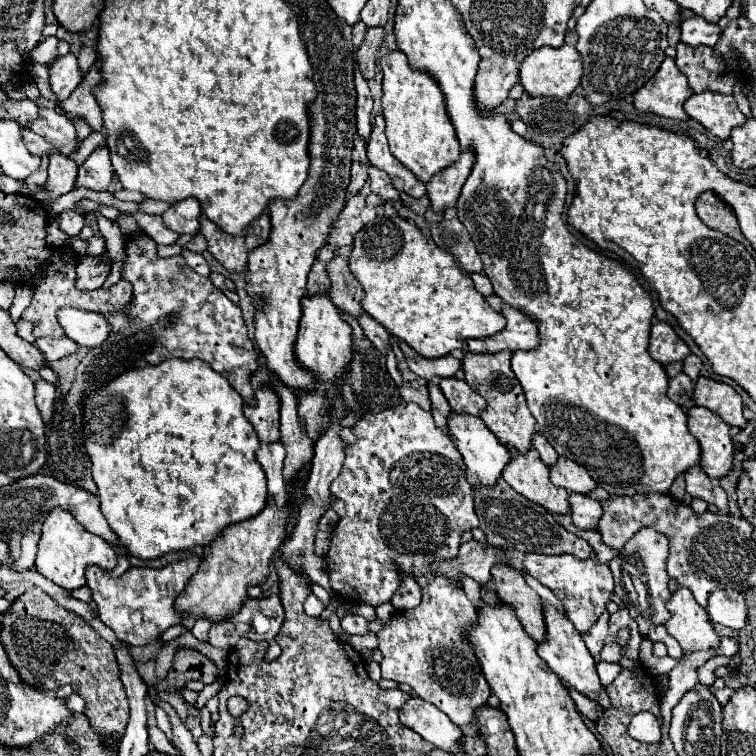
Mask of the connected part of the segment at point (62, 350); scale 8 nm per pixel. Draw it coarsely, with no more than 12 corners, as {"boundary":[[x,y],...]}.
{"boundary":[[44,337],[36,345],[48,363],[78,351],[68,337]]}

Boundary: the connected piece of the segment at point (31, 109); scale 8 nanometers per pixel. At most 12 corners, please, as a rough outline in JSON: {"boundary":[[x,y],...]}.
{"boundary":[[8,99],[6,109],[20,125],[38,119],[40,107],[30,99]]}

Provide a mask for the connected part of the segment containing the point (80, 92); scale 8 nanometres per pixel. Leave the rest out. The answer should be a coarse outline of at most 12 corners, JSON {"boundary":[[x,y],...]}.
{"boundary":[[94,63],[72,97],[62,101],[68,117],[84,117],[102,131],[102,109],[92,91],[102,85]]}

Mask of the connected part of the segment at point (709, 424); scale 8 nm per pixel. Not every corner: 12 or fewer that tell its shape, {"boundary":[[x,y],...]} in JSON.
{"boundary":[[704,407],[688,411],[688,429],[702,447],[708,477],[732,471],[730,427]]}

